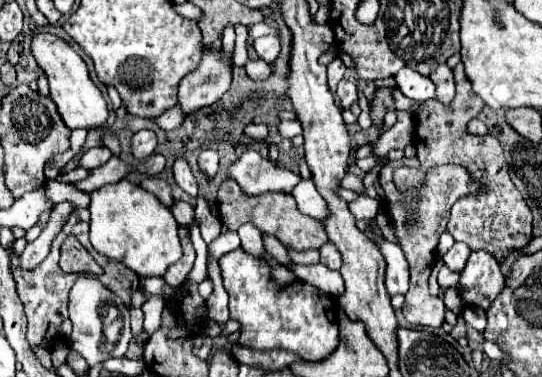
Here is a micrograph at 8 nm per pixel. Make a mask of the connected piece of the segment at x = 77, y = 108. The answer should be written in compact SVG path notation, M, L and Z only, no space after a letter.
M35 33L31 37L31 53L37 65L41 67L41 71L47 75L51 99L55 101L57 111L69 129L79 129L79 127L95 129L107 121L107 115L109 115L107 103L101 91L91 81L85 61L79 57L79 53L69 43L65 43L63 39L51 33Z

